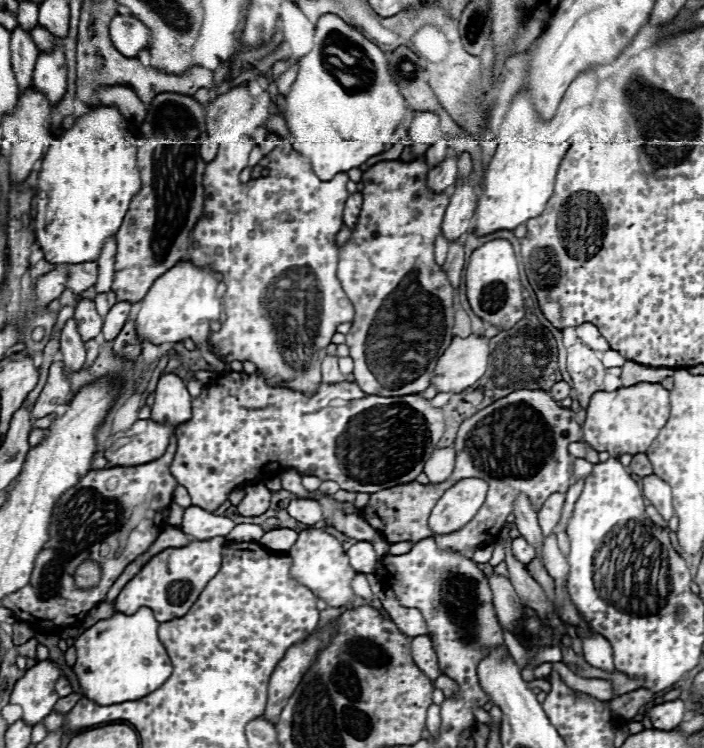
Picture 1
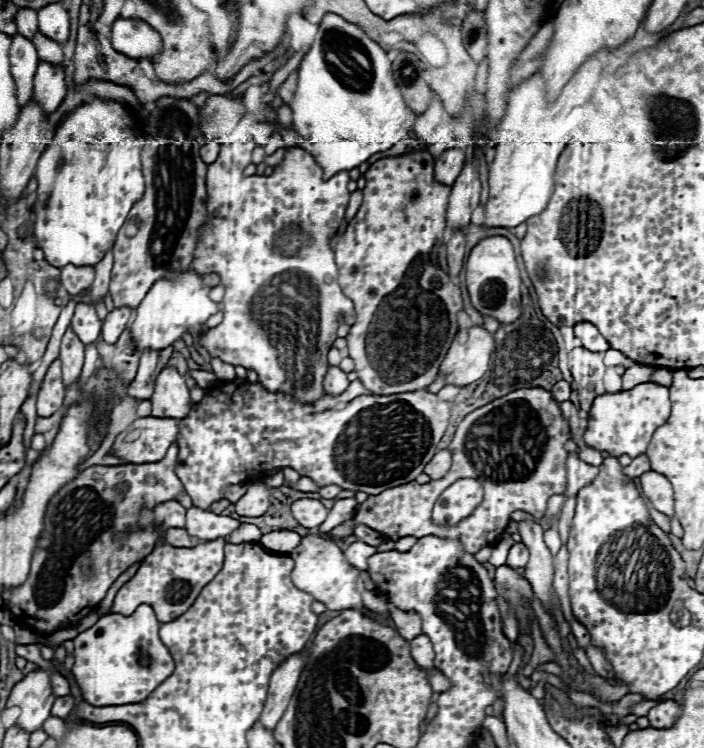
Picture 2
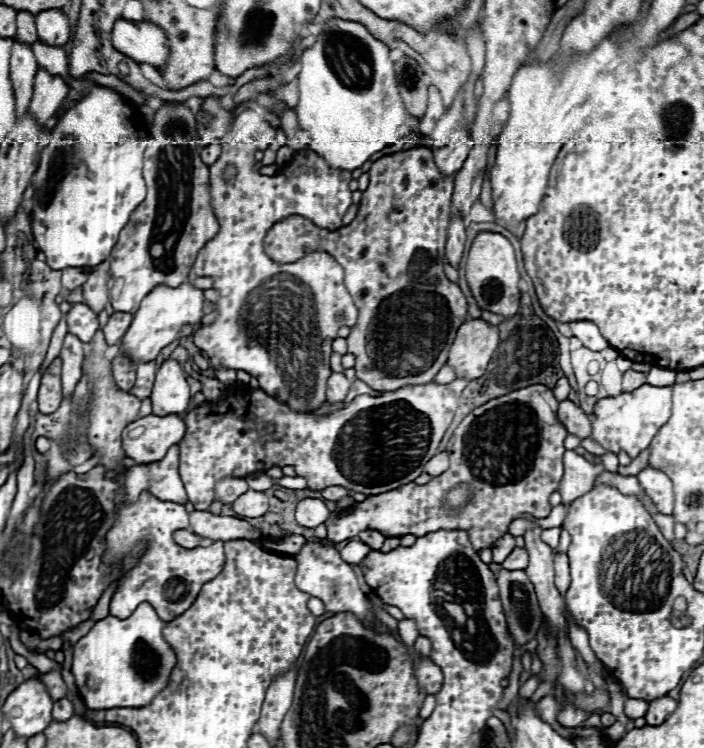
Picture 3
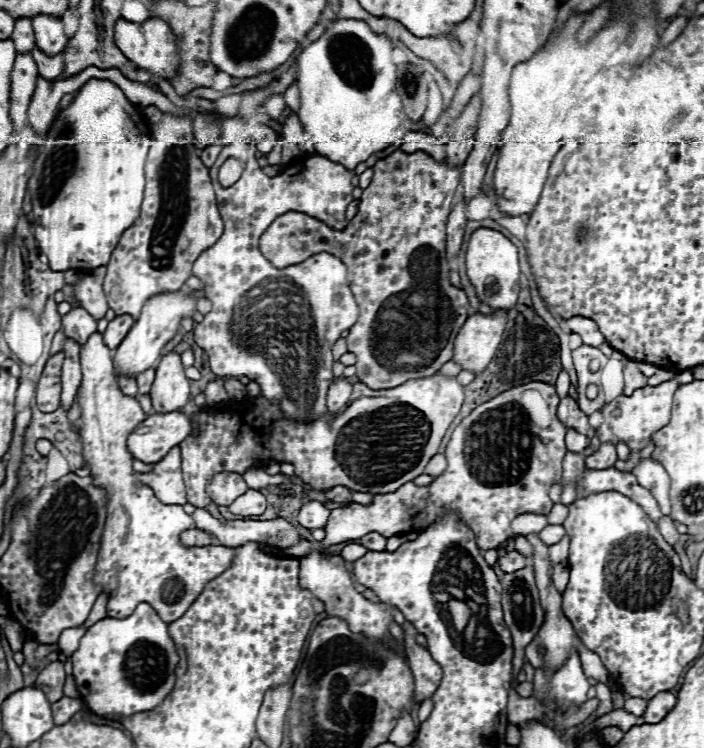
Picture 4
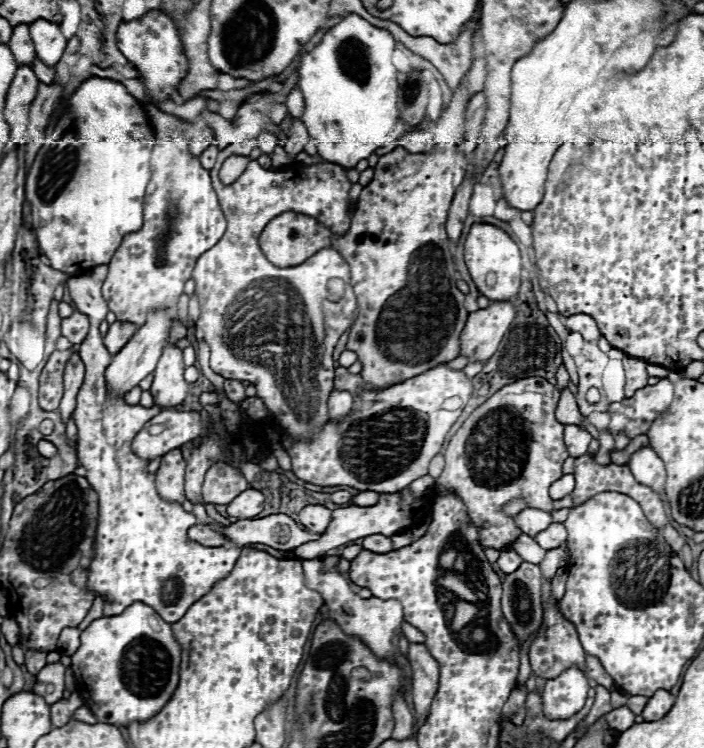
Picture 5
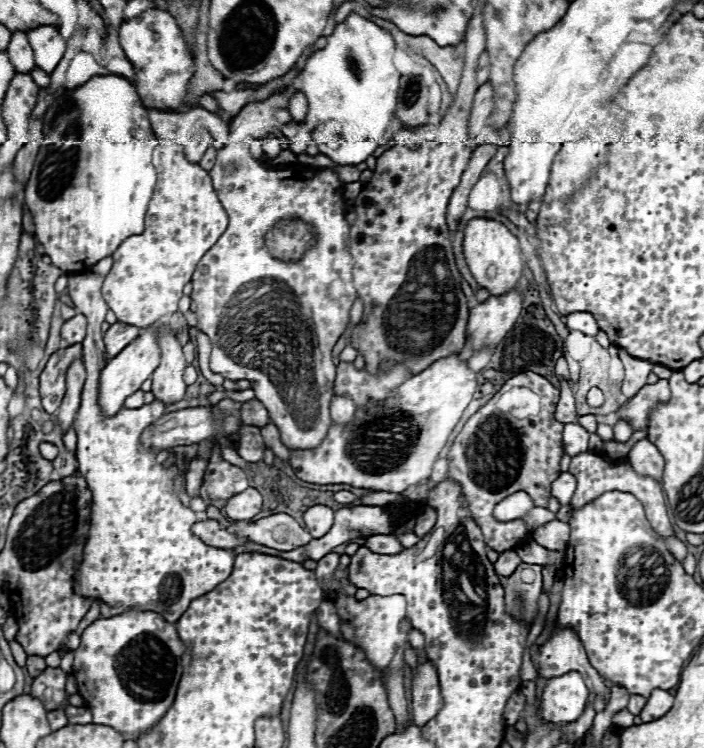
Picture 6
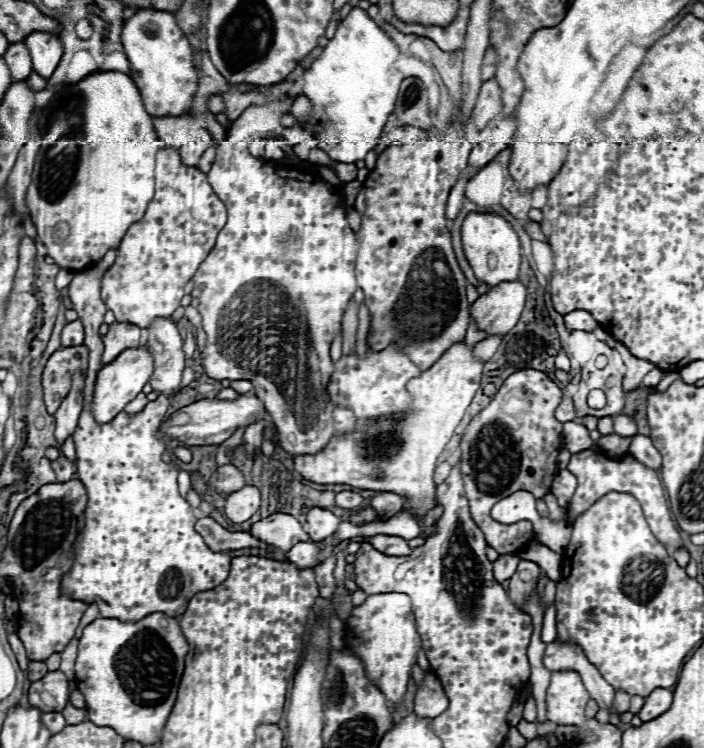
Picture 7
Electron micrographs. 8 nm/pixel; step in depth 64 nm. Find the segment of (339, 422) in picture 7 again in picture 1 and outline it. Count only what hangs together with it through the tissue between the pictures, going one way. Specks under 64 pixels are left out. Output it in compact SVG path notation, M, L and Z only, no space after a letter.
M326 356L322 360L322 380L332 384L332 382L344 382L346 378L338 370L338 358L336 356Z

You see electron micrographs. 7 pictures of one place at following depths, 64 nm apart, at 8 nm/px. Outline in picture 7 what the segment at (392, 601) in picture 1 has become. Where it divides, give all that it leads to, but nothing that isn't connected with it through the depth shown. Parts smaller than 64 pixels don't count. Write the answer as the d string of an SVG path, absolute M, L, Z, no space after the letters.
M428 670L424 674L422 684L416 690L414 714L418 718L436 718L446 708L448 708L448 698L446 698L446 694L442 690L442 684L440 684L438 676L432 670Z

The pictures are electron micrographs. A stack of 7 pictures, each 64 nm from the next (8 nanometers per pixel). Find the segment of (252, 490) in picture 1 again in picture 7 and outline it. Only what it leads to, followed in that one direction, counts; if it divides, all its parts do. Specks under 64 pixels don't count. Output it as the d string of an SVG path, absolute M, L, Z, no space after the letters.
M244 486L238 492L232 492L226 498L226 518L232 522L246 522L252 518L260 508L260 492L254 486Z

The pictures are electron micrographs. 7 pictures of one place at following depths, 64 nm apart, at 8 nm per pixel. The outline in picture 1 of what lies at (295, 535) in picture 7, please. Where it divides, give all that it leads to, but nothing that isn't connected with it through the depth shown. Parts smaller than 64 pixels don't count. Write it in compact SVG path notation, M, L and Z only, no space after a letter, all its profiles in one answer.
M188 506L184 510L182 524L178 528L196 540L208 540L214 536L228 536L234 528L234 522L224 516L206 512L198 506Z

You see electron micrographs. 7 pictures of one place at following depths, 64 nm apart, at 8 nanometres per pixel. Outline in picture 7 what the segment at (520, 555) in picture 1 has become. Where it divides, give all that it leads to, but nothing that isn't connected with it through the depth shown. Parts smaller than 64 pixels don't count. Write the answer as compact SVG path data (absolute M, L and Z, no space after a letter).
M502 554L496 562L494 562L494 578L498 582L504 582L508 580L514 572L516 572L516 566L522 558L518 554Z

